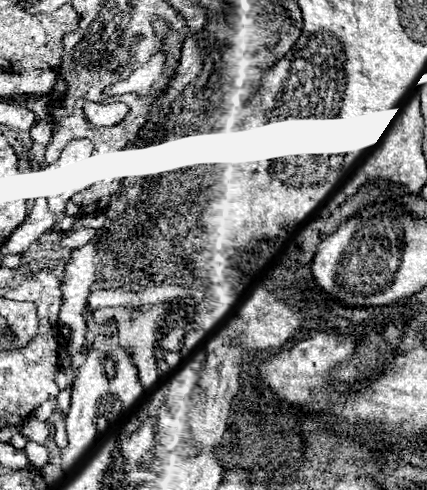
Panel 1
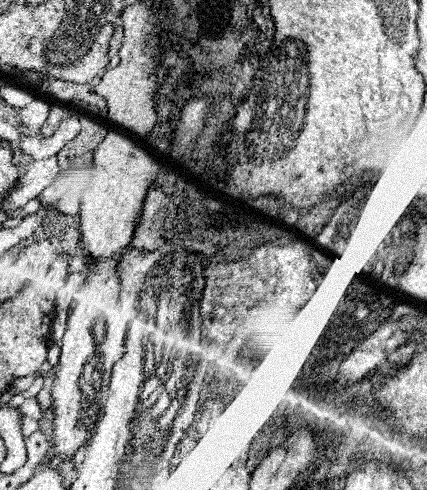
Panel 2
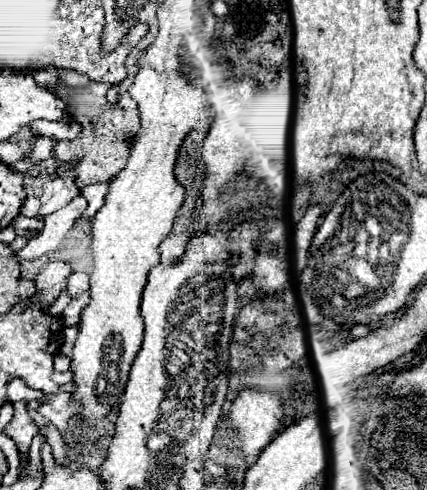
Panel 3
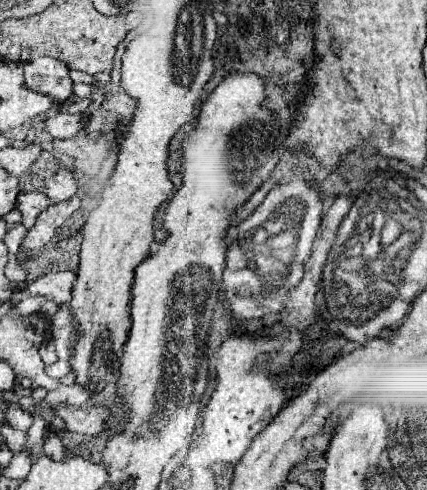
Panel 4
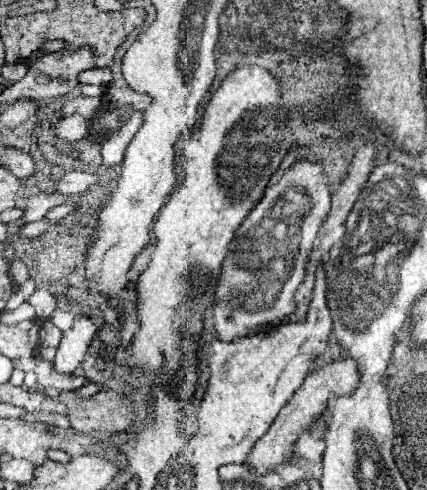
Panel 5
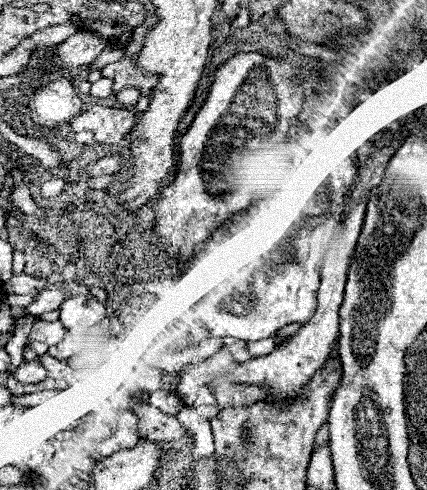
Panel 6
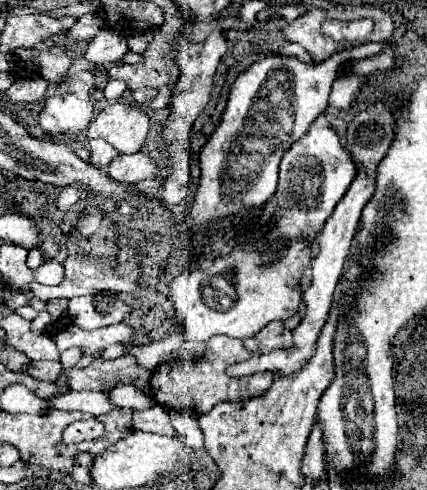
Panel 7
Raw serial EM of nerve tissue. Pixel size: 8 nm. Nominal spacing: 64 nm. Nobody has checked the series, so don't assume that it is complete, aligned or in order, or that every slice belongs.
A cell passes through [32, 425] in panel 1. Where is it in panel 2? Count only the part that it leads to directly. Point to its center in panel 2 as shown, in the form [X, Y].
[31, 409]

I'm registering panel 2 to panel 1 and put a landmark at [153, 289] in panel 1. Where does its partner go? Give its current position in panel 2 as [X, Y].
[137, 250]

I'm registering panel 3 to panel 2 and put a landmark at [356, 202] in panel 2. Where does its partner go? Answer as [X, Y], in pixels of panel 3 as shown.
[363, 197]

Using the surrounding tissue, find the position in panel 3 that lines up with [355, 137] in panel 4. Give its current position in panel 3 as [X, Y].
[337, 132]

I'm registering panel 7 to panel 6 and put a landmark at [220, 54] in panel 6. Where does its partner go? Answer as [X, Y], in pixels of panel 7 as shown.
[234, 62]

